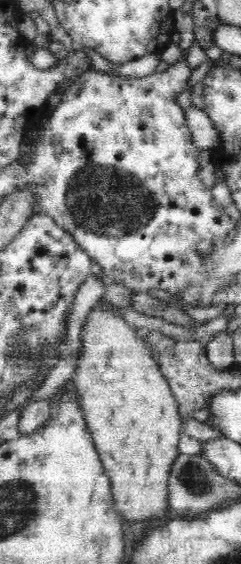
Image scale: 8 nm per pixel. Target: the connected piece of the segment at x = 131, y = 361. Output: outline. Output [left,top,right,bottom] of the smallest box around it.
[69,297,181,523]

